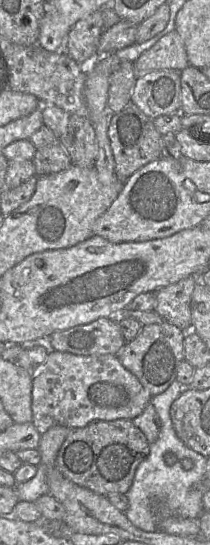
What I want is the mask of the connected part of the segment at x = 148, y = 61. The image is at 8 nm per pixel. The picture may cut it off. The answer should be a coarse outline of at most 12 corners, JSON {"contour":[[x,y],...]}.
{"contour":[[174,29],[134,62],[135,78],[189,66]]}

